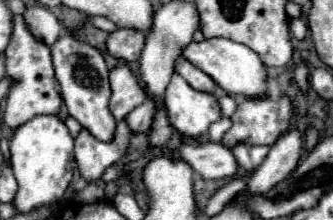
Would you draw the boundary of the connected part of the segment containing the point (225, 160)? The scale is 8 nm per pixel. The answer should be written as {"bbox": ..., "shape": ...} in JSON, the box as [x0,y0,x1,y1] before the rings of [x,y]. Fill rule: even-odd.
{"bbox":[179,142,239,180],"shape":[[[215,142],[197,144],[197,146],[183,144],[179,148],[179,154],[205,180],[219,180],[219,178],[233,176],[239,168],[231,150]]]}

